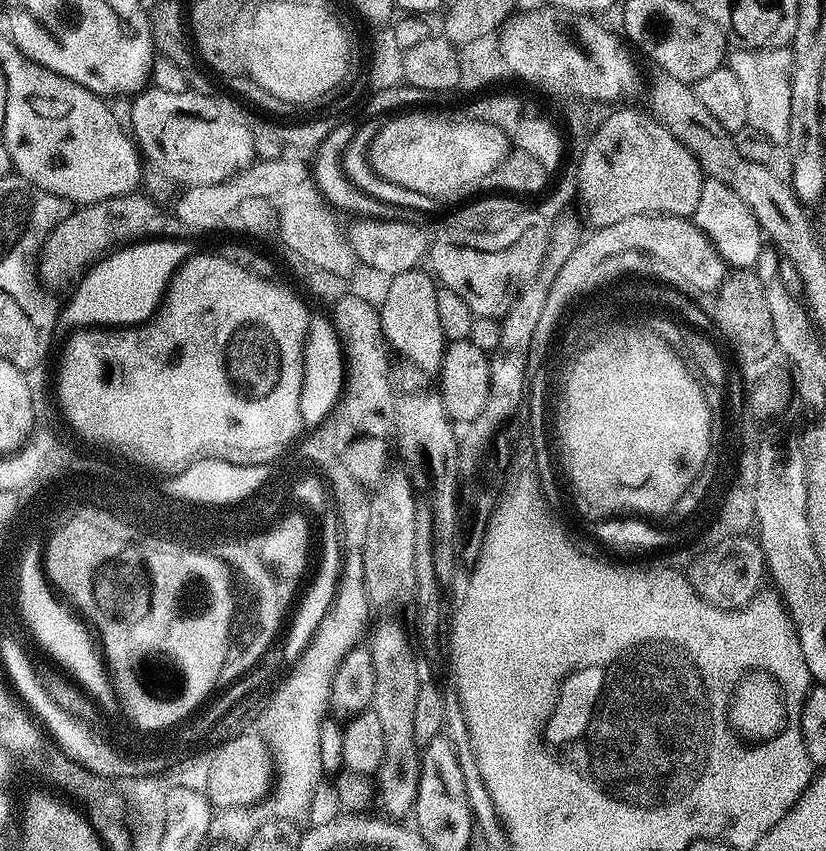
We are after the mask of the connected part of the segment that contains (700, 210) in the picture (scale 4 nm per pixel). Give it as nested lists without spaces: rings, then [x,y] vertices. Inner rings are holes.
[[[705,179],[698,198],[694,223],[708,237],[709,243],[725,265],[736,270],[755,269],[762,247],[762,233],[754,214],[748,209],[746,202],[742,202],[742,198],[734,194],[734,190],[717,180]]]

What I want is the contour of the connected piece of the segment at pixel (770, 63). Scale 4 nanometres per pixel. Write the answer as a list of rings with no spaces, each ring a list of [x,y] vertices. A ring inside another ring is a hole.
[[[764,48],[760,52],[736,50],[730,56],[730,66],[738,74],[738,83],[746,94],[746,114],[751,127],[757,128],[777,146],[787,145],[790,130],[790,80],[792,49]]]

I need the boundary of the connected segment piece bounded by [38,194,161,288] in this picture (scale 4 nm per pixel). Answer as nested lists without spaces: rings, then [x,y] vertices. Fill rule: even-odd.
[[[140,195],[115,196],[73,210],[53,232],[48,233],[39,249],[41,282],[48,288],[64,288],[113,250],[159,237],[160,212],[154,201]]]

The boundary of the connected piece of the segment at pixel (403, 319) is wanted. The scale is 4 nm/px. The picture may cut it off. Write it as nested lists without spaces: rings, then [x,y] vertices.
[[[417,270],[391,277],[387,281],[388,289],[384,292],[384,301],[379,301],[378,311],[380,330],[389,349],[405,361],[423,365],[423,368],[433,368],[433,365],[441,365],[444,361],[446,341],[442,326],[438,326],[438,284],[425,272]]]

